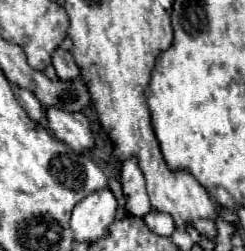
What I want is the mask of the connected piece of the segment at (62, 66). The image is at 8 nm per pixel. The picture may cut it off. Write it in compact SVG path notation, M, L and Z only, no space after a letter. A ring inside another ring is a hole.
M57 47L53 51L53 55L51 55L51 61L53 61L53 67L55 67L59 79L63 79L63 81L67 81L67 79L71 79L75 75L81 75L79 67L75 65L75 59L73 59L73 55L69 51L63 51L63 49Z

